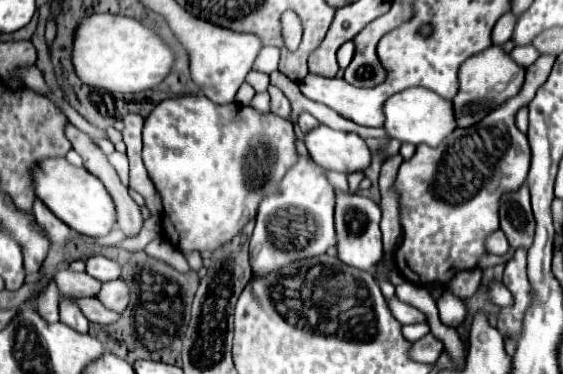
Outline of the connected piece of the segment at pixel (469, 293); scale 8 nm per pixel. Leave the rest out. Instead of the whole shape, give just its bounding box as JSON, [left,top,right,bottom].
[449,269,483,299]

